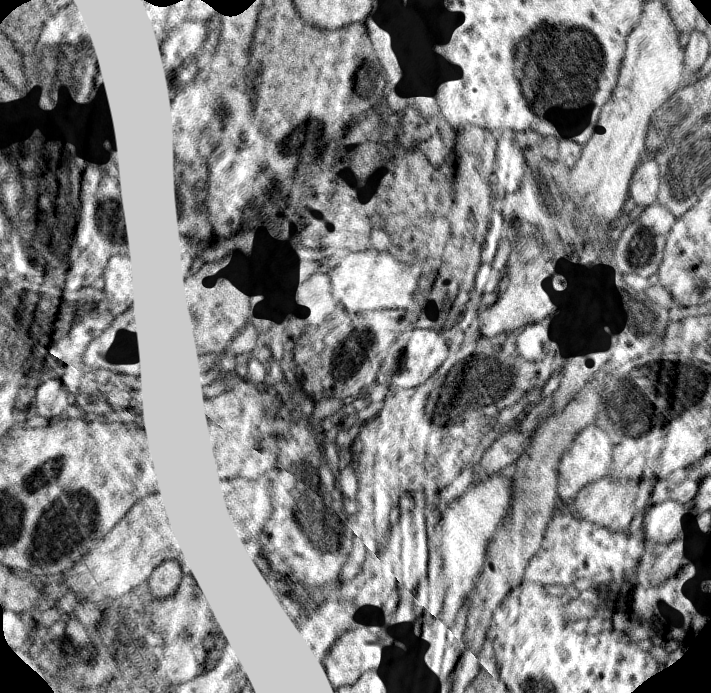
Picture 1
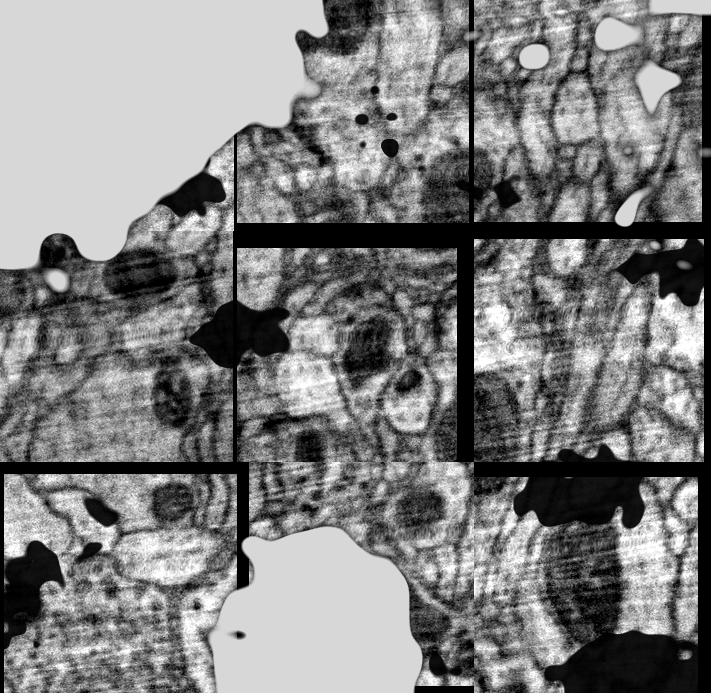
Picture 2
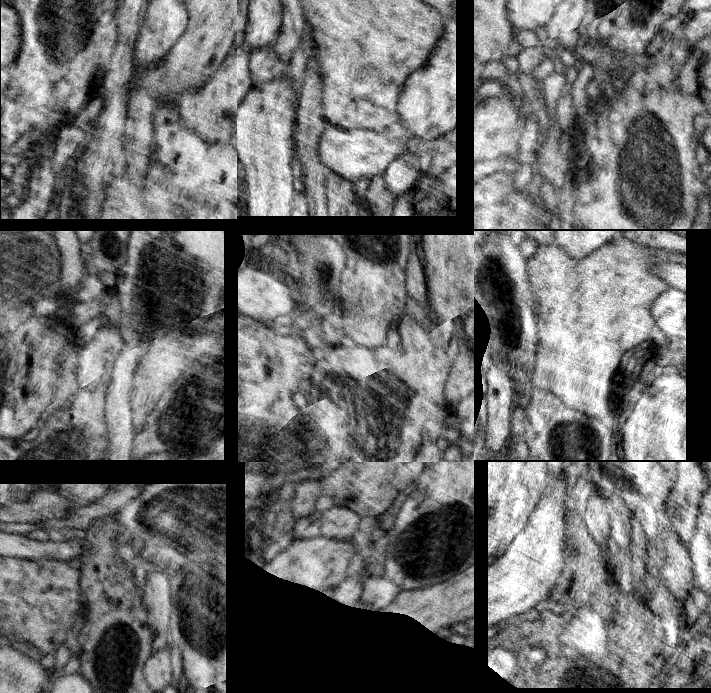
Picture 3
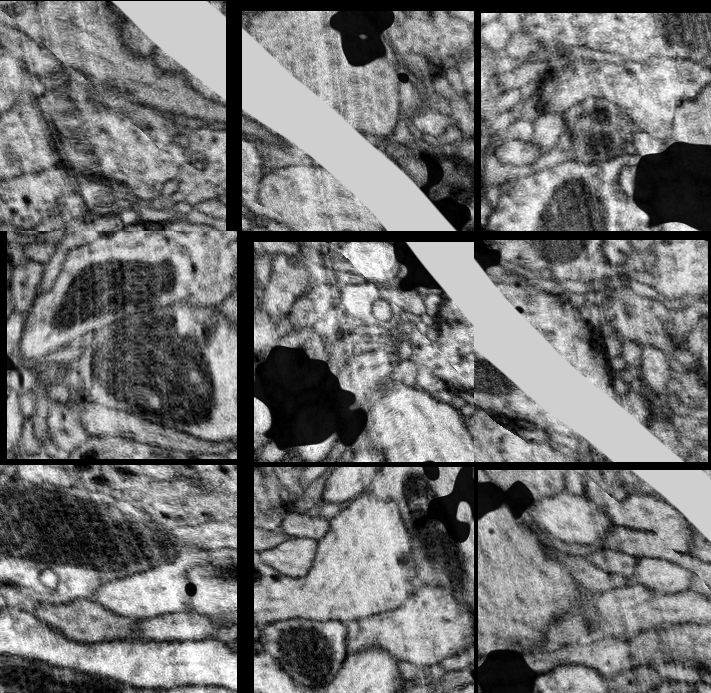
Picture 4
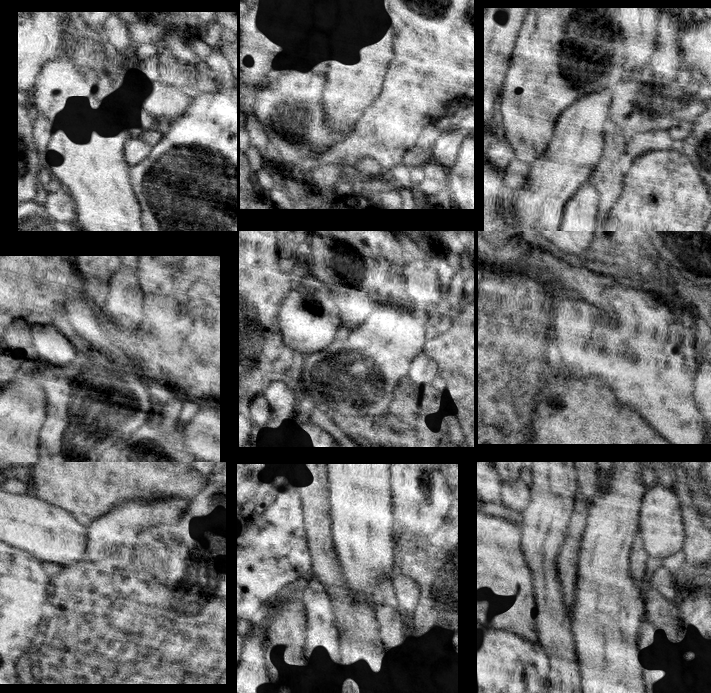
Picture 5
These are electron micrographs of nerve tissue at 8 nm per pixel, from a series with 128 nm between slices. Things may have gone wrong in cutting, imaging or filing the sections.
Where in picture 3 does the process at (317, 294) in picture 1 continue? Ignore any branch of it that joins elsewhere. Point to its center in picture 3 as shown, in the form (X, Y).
(564, 21)

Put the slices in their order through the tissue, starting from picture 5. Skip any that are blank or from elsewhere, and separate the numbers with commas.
5, 1, 2, 3, 4

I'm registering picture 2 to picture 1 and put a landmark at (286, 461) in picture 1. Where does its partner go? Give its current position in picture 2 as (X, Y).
(428, 193)

